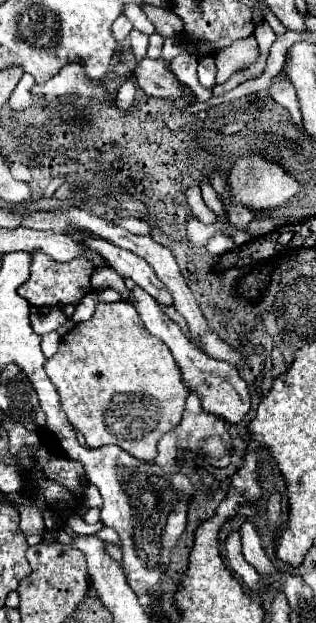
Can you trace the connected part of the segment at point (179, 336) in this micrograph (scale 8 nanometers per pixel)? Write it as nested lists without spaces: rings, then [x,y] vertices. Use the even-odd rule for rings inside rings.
[[[139,286],[133,288],[133,302],[135,302],[135,308],[145,324],[145,328],[155,336],[159,338],[161,342],[165,342],[171,350],[171,354],[175,356],[177,364],[181,366],[181,372],[183,372],[183,382],[189,390],[193,390],[199,398],[201,398],[201,408],[205,412],[213,412],[217,416],[223,416],[227,422],[241,422],[243,416],[249,412],[249,406],[251,406],[251,396],[249,396],[249,388],[245,384],[245,380],[237,374],[235,366],[227,364],[227,362],[219,362],[219,360],[213,360],[209,358],[207,354],[203,354],[199,350],[199,346],[195,346],[185,334],[183,330],[173,322],[169,320],[159,304],[151,298],[151,294],[145,294],[145,290],[141,290]]]

